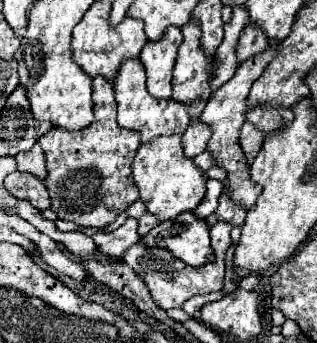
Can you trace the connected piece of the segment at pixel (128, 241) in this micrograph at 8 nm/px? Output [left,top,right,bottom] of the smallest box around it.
[92,218,140,260]

